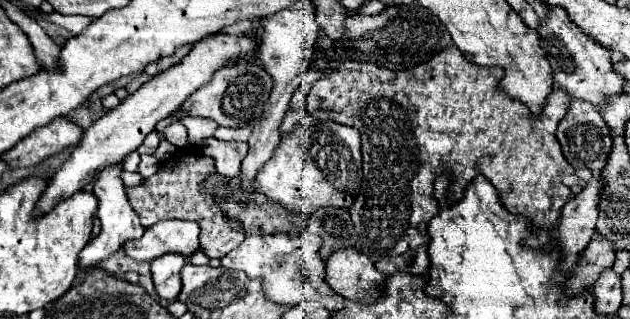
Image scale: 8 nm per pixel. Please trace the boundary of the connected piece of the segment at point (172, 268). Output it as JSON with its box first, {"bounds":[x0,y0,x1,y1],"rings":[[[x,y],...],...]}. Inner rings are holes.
{"bounds":[152,255,184,301],"rings":[[[162,255],[154,259],[152,265],[152,281],[156,287],[156,293],[164,301],[176,301],[182,291],[180,281],[180,269],[184,265],[184,257],[180,255]]]}

